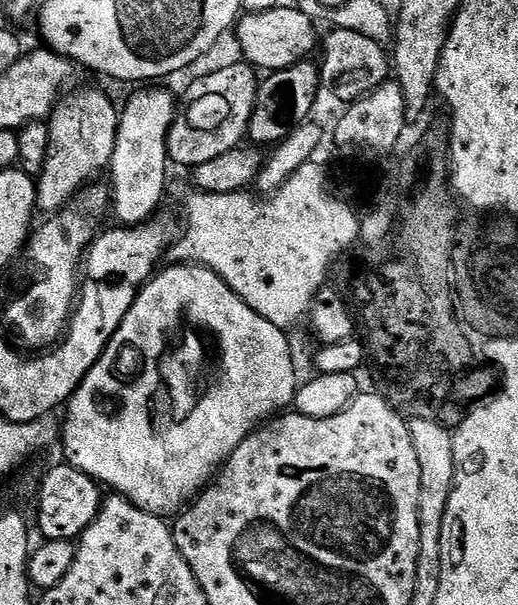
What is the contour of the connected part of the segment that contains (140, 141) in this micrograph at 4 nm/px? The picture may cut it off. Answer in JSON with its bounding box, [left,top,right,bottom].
[110,88,177,226]

